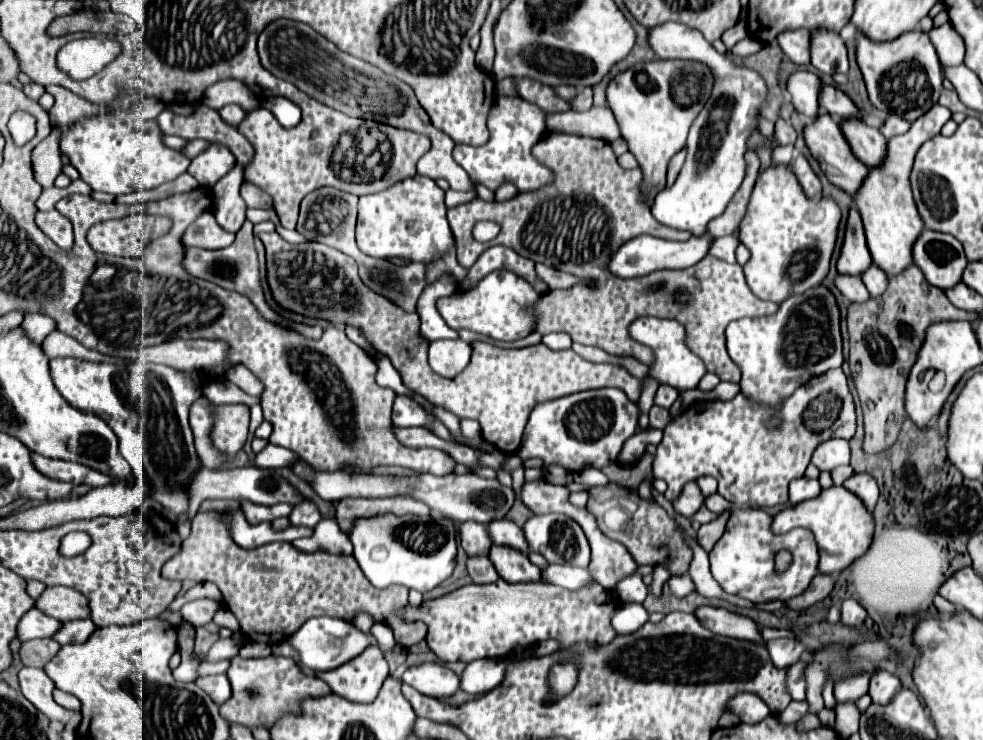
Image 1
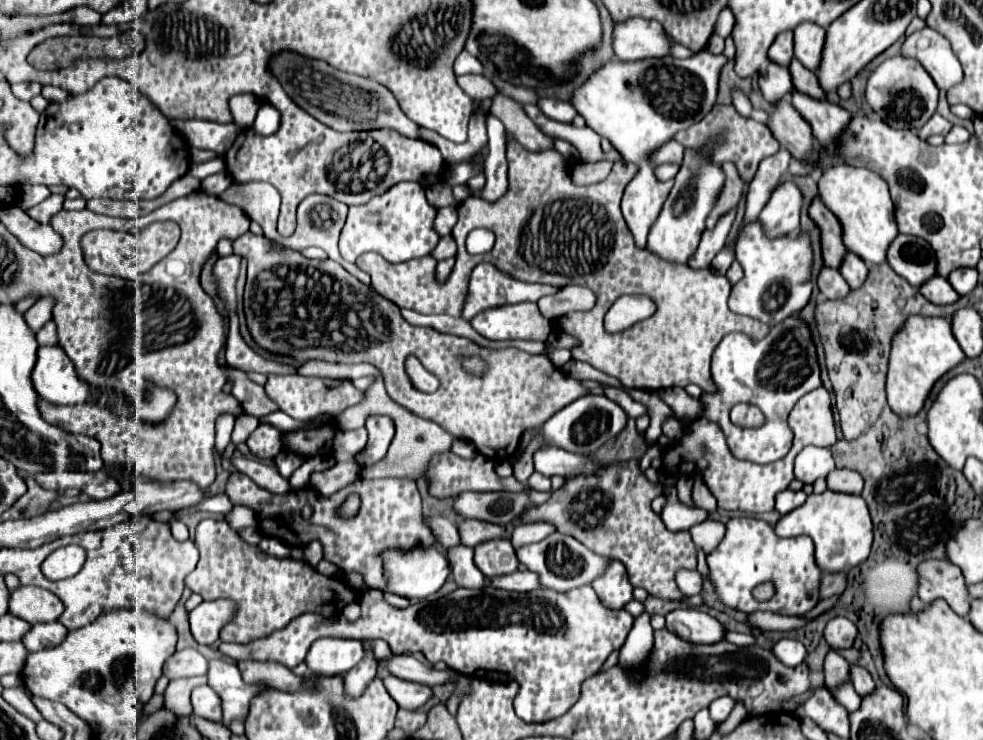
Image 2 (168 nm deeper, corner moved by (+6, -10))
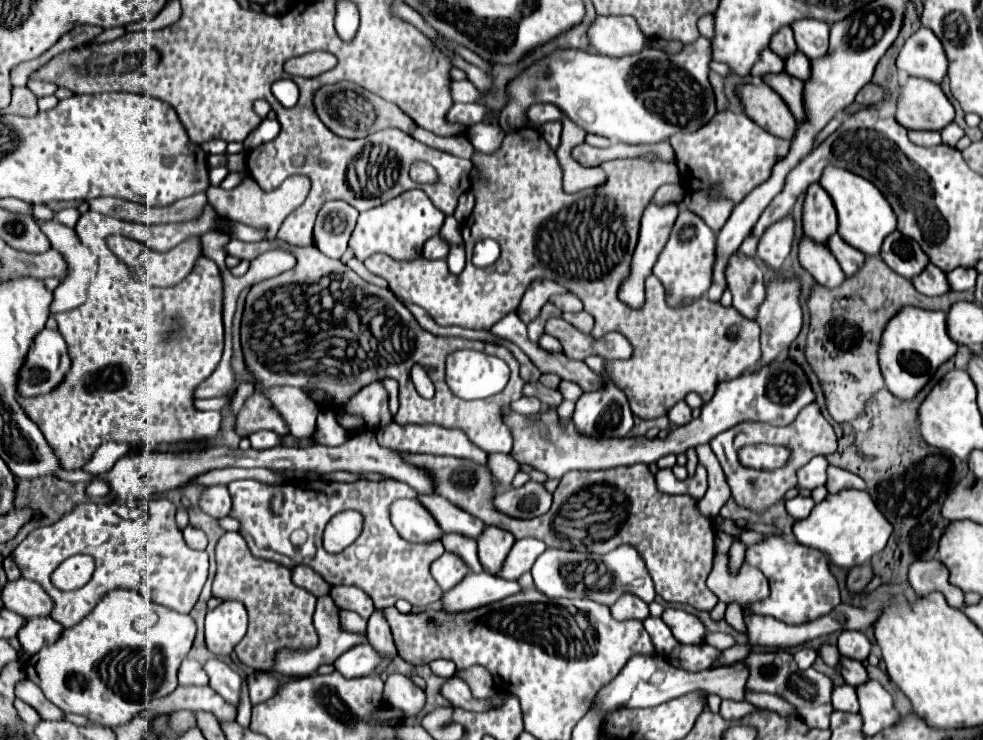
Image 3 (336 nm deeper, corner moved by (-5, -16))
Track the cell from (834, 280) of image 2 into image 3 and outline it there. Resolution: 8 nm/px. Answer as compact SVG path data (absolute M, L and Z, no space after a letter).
M804 238L800 242L798 256L800 264L814 276L820 286L838 288L842 280L846 280L846 274L842 268L838 268L838 260L832 256L832 252L820 244L814 244L810 238Z

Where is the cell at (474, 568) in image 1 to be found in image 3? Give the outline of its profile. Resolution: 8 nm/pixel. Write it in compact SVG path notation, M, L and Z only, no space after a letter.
M446 534L442 538L442 544L444 544L446 552L460 556L466 562L466 566L470 568L470 572L478 574L484 570L482 564L478 562L478 546L474 540L466 538L466 536L458 536L458 534Z

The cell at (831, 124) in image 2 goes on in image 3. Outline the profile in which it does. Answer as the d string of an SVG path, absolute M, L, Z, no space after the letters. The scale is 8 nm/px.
M778 74L778 76L766 76L764 80L766 84L770 84L786 102L786 106L790 108L790 112L794 114L794 118L798 122L806 120L806 106L804 106L804 82L790 76L790 74Z

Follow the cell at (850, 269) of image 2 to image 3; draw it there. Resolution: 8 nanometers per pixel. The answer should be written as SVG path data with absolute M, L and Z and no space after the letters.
M838 234L830 238L828 248L836 256L836 260L840 262L840 266L842 266L846 276L854 276L858 272L858 268L862 268L864 260L866 260L866 256L860 250L852 248L850 244L846 244Z

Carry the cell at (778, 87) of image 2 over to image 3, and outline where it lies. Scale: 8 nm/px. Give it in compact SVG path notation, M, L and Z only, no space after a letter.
M764 50L764 52L762 52L762 58L760 58L760 60L754 64L754 68L752 68L752 76L764 78L764 76L768 76L768 74L782 74L784 68L786 68L786 62L784 62L780 56L776 56L776 54L770 52L770 50Z

